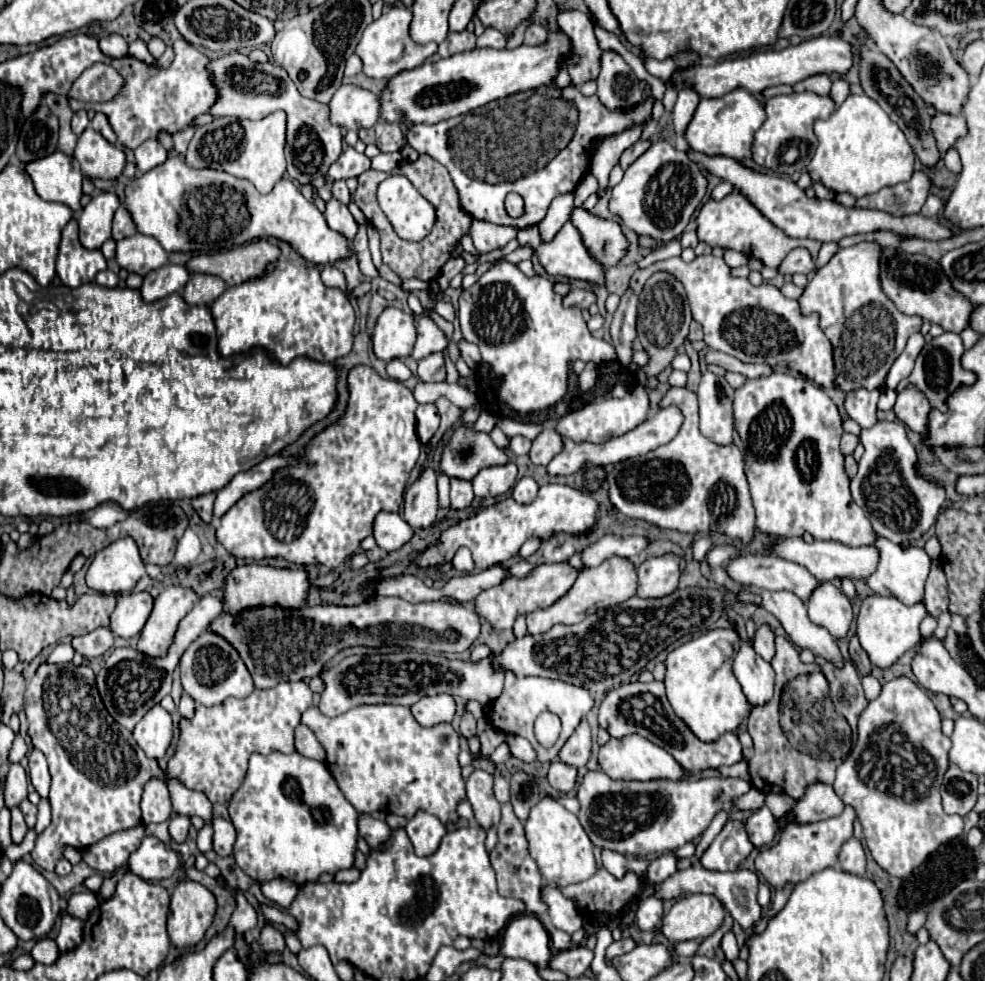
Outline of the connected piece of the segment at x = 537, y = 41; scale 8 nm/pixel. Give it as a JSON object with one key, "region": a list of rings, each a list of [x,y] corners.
{"region":[[[532,23],[532,25],[526,29],[524,45],[528,45],[528,47],[538,47],[538,45],[544,45],[546,41],[548,41],[548,31],[546,31],[540,23]]]}

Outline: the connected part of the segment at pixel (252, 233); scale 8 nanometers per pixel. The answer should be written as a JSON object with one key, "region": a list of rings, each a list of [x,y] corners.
{"region":[[[174,155],[130,181],[124,187],[124,197],[124,207],[136,229],[144,235],[154,235],[168,253],[212,255],[272,235],[294,245],[308,263],[326,265],[348,255],[348,241],[326,225],[324,215],[314,203],[304,199],[292,181],[278,181],[270,193],[262,195],[246,179],[216,169],[192,169]]]}

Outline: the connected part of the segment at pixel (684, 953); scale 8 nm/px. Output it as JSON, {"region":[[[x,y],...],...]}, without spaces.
{"region":[[[682,941],[682,943],[674,945],[674,953],[680,957],[690,957],[696,953],[698,945],[700,945],[700,941]]]}

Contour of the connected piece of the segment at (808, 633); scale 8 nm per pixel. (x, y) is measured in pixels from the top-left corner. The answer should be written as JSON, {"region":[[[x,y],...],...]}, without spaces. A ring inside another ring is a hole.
{"region":[[[762,589],[760,597],[762,607],[782,623],[784,631],[796,647],[810,649],[814,655],[822,655],[824,659],[842,665],[842,655],[836,641],[824,627],[810,623],[806,615],[806,605],[794,593]]]}

